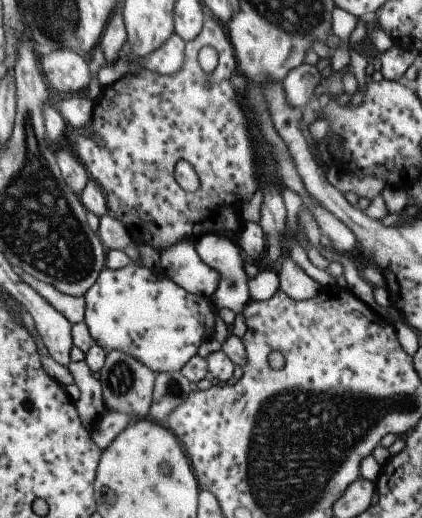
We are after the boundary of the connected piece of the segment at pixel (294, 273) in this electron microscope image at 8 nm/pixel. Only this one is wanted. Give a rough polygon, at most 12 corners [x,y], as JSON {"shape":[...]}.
{"shape":[[286,254],[278,288],[291,300],[309,300],[321,286]]}

